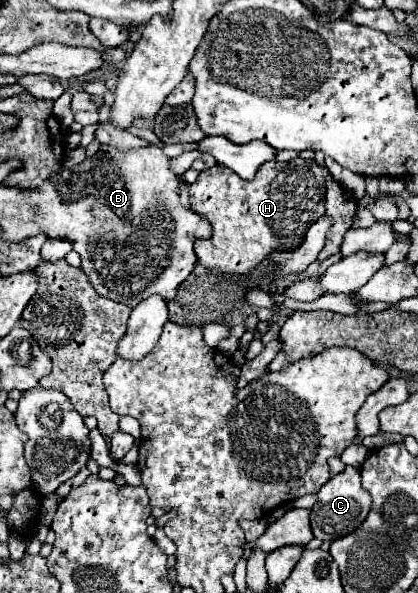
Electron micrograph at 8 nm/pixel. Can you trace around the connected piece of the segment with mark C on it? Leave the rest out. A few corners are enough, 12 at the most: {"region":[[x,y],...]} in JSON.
{"region":[[347,466],[321,486],[313,536],[333,542],[371,510],[361,470]]}

